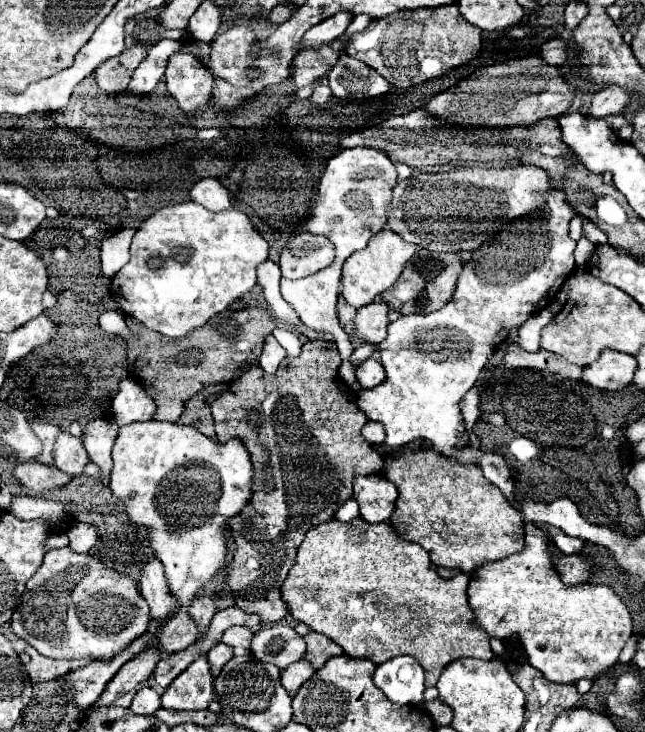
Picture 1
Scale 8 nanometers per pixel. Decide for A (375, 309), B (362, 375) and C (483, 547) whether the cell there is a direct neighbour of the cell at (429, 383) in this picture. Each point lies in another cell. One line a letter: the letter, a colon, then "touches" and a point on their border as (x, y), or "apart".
A: touches (386, 334)
B: touches (384, 373)
C: touches (453, 460)

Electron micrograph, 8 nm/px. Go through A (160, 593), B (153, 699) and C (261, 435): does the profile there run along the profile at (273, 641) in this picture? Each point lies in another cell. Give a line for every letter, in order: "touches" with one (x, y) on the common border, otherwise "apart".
A: apart
B: apart
C: touches (272, 623)

